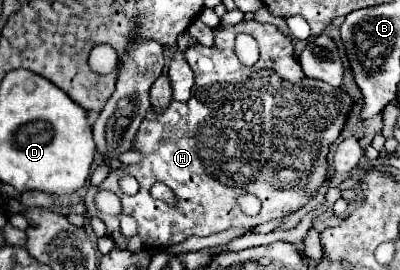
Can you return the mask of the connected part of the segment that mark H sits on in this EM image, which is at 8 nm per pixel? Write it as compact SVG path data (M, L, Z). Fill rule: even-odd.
M246 19L240 21L238 25L218 25L214 29L214 43L216 45L212 49L200 43L194 43L186 49L186 61L196 75L192 97L186 103L172 99L170 105L160 113L150 109L134 139L134 149L142 153L142 161L110 171L108 179L102 183L102 189L110 189L120 197L124 215L130 215L136 219L138 233L130 239L124 237L120 233L120 219L112 215L102 215L94 207L94 193L98 193L98 187L90 185L86 191L84 203L86 203L88 215L96 215L106 223L108 235L114 239L116 247L124 247L130 251L146 249L150 253L156 253L158 245L160 249L168 245L176 245L188 239L190 235L206 237L206 235L226 231L230 227L240 227L240 229L250 231L252 227L260 223L266 223L270 219L282 219L302 209L316 195L322 183L330 177L328 151L330 151L330 145L342 133L348 113L354 105L350 95L346 95L342 89L330 87L328 83L320 79L306 77L294 53L292 37L284 35L274 25L264 25L264 23L246 21ZM238 33L248 33L258 41L260 59L252 67L244 67L234 55L234 39ZM278 171L284 171L284 187L276 185L274 181L274 175ZM122 175L132 175L138 179L140 191L136 195L126 195L120 191L118 179ZM156 181L166 183L176 193L178 197L176 207L164 201L158 201L150 195L150 187ZM240 193L252 193L260 199L262 207L258 215L254 217L244 215L244 211L240 209L236 201Z

